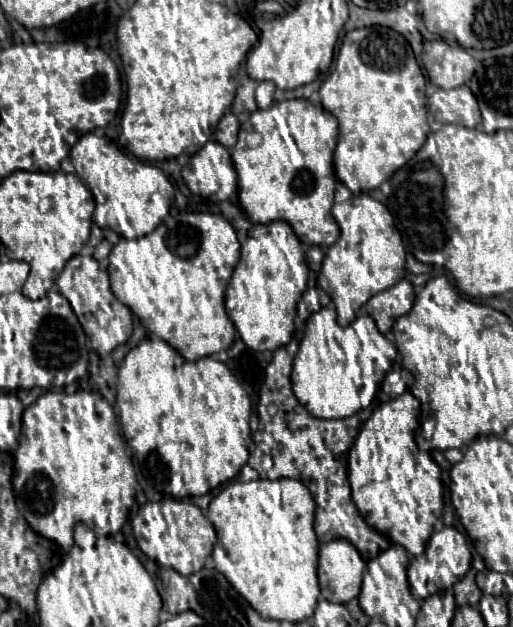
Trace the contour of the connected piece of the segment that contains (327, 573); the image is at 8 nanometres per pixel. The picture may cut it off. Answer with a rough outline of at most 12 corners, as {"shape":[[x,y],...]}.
{"shape":[[352,543],[320,545],[322,597],[348,603],[360,593],[366,563]]}

